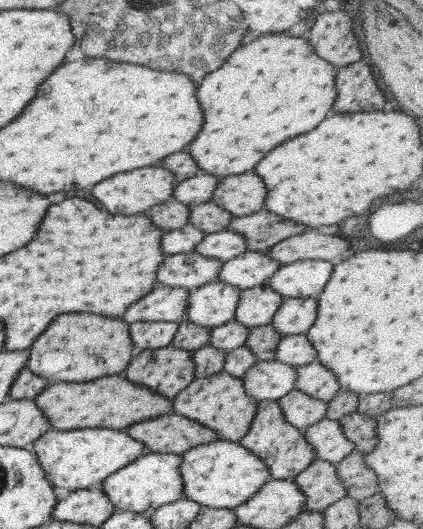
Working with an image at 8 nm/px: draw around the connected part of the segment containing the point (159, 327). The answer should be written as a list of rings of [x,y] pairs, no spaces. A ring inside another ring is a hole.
[[[134,321],[128,324],[129,337],[132,341],[132,353],[138,354],[145,349],[157,349],[169,345],[178,322],[173,321]]]

